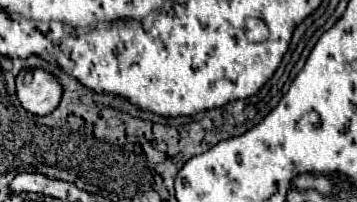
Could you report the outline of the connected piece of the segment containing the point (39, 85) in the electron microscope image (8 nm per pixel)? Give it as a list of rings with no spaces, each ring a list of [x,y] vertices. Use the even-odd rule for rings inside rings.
[[[23,69],[17,75],[17,97],[33,115],[51,113],[63,95],[63,87],[55,75],[45,69]]]

